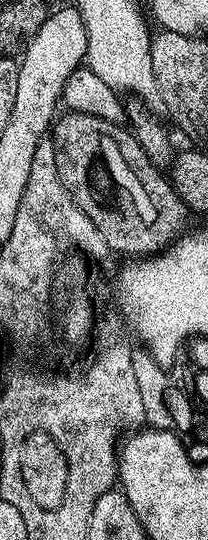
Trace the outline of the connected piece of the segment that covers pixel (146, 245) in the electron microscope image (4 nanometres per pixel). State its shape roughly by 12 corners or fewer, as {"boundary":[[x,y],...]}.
{"boundary":[[128,127],[51,128],[55,166],[106,249],[144,258],[187,228]]}

